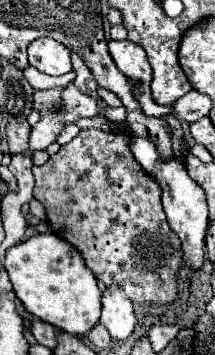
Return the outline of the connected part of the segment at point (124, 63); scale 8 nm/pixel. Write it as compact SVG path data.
M109 41L109 53L119 67L119 71L129 79L133 85L133 95L141 103L143 113L149 113L151 117L167 117L173 113L172 107L155 105L151 99L151 65L147 61L147 55L143 53L143 47L137 47L131 41Z

